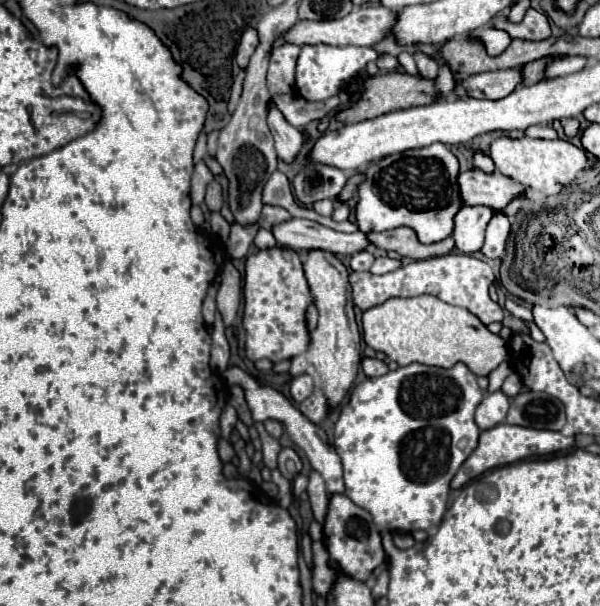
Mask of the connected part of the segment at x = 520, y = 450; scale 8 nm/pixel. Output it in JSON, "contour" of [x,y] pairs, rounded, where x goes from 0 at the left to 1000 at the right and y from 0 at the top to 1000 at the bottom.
{"contour":[[[832,700],[818,710],[802,713],[798,719],[798,736],[785,746],[785,752],[772,762],[772,769],[765,772],[765,779],[758,782],[758,789],[752,792],[752,805],[765,809],[772,805],[778,795],[785,795],[788,789],[802,785],[808,776],[828,772],[828,769],[842,769],[872,756],[885,756],[885,752],[902,752],[902,749],[922,749],[932,743],[945,743],[955,739],[955,723],[938,719],[935,713],[918,713],[918,710],[892,710],[892,706],[872,706],[872,703],[848,703],[848,700]]]}

